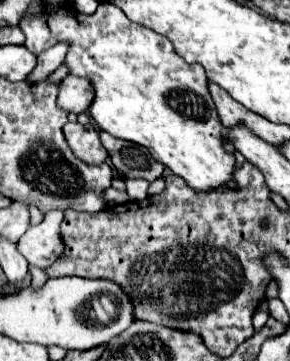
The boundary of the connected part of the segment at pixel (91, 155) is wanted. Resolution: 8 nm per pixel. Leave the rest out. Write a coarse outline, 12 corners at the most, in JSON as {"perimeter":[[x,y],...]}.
{"perimeter":[[67,122],[65,138],[87,164],[107,160],[93,124]]}

